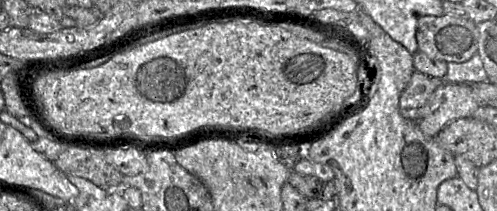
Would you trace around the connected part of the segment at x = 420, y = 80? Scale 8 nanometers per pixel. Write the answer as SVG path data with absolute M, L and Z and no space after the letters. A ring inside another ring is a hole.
M414 71L411 79L400 96L399 112L412 122L419 122L424 117L424 106L431 94L443 85L443 79L429 77Z

